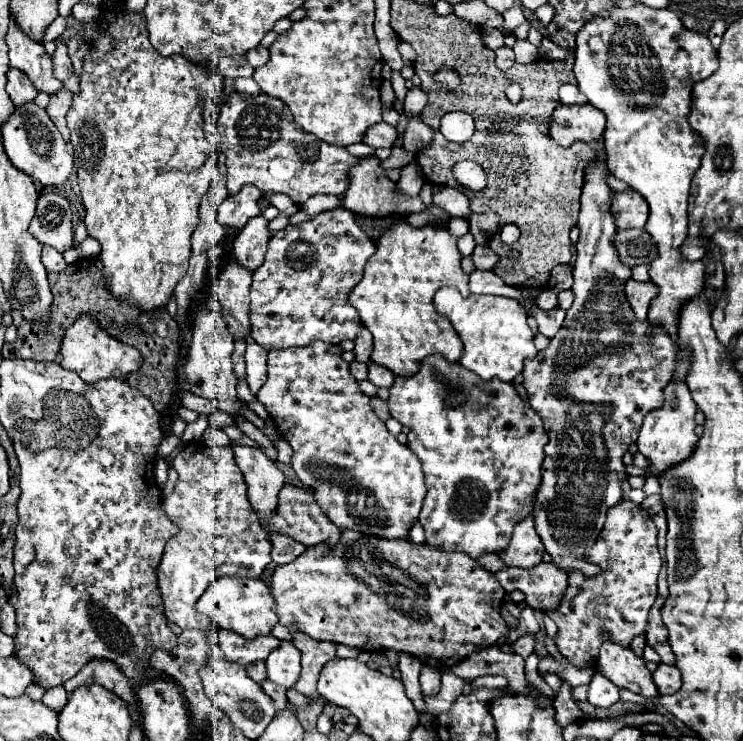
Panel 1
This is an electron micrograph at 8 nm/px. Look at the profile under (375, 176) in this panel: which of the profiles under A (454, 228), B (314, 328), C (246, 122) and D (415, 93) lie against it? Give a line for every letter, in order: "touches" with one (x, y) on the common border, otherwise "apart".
A: apart
B: touches (347, 209)
C: touches (347, 177)
D: apart

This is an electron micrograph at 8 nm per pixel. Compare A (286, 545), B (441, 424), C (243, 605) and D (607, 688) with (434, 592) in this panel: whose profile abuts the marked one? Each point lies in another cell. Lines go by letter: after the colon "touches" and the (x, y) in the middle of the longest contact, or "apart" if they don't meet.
A: touches (293, 560)
B: touches (450, 552)
C: touches (273, 603)
D: apart

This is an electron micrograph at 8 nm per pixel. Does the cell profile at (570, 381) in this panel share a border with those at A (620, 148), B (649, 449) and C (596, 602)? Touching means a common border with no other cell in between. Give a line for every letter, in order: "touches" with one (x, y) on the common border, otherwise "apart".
A: touches (606, 161)
B: touches (653, 408)
C: touches (593, 546)

